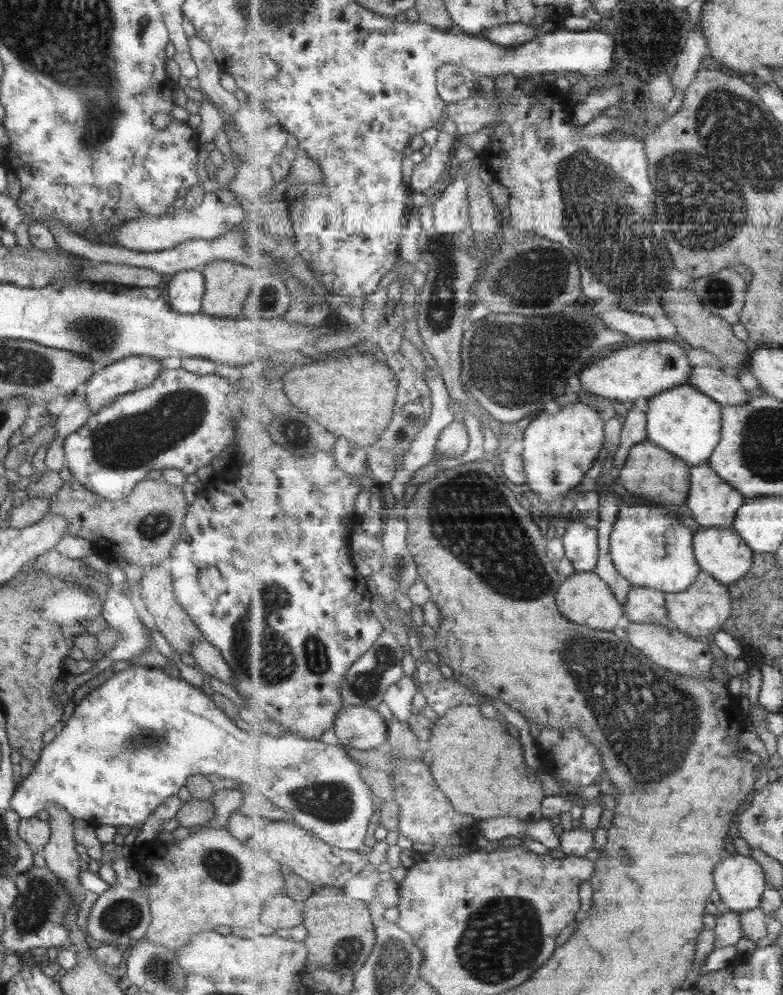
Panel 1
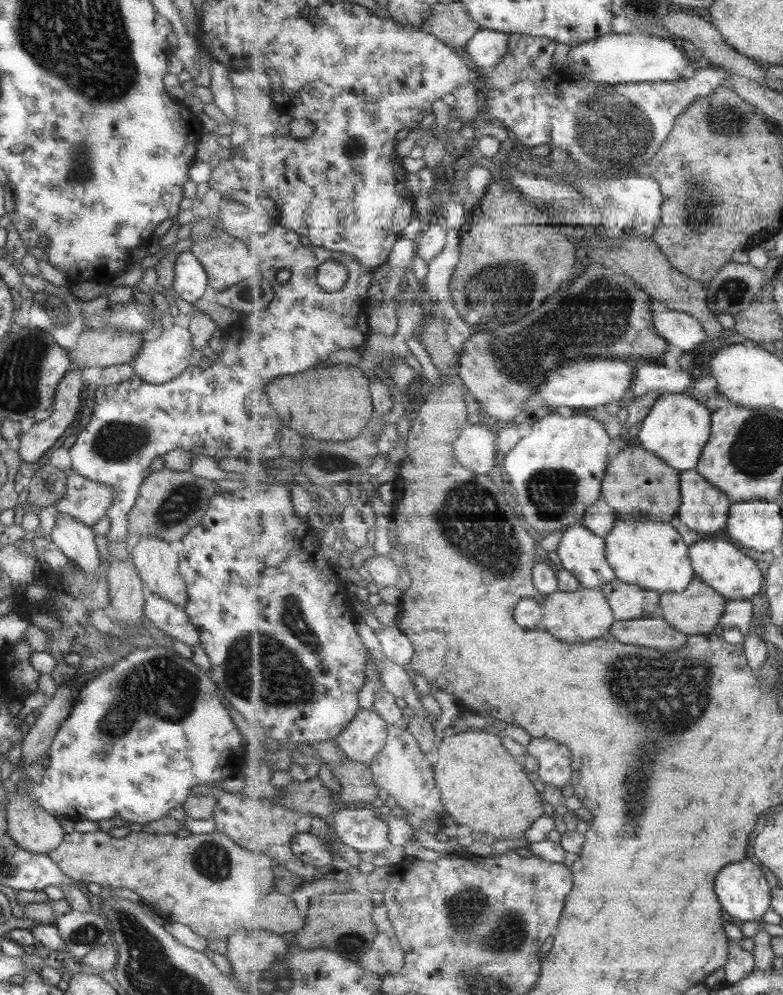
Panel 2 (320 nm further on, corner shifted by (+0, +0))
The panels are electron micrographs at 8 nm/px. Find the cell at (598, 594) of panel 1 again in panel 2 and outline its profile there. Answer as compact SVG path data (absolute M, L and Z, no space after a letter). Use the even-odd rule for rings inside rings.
M582 586L575 591L557 591L550 594L542 602L545 610L542 625L559 640L575 644L576 642L589 642L609 634L613 623L617 621L608 597L601 587L587 588Z

